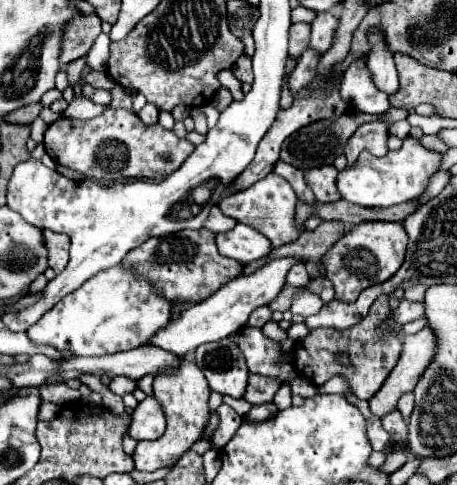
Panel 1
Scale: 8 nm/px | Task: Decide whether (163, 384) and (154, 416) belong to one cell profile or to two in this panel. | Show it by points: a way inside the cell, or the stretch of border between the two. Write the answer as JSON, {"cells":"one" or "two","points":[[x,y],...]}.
{"cells":"two","points":[[138,441],[158,439],[158,437],[161,437],[165,431],[166,417],[160,401],[153,394]]}

